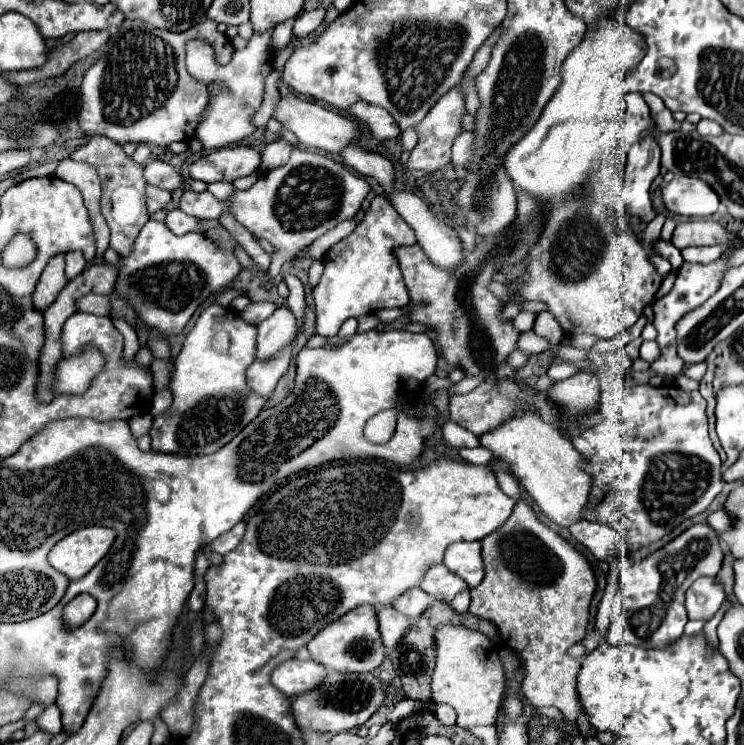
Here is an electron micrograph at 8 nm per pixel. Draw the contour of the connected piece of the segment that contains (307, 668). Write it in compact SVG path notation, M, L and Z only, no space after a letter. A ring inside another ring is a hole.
M288 659L272 671L272 685L286 697L296 697L298 693L314 689L324 679L324 675L326 669L316 661Z

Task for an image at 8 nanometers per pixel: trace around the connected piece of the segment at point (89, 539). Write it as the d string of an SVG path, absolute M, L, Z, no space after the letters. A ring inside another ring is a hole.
M84 527L58 541L48 553L48 561L70 581L76 581L108 553L112 541L116 541L116 531L110 527Z

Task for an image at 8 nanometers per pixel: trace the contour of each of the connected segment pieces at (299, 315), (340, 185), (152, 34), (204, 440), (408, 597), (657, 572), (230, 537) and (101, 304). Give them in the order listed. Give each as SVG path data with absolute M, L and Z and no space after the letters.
M286 275L284 277L288 289L290 289L290 295L288 295L288 309L294 313L296 321L298 321L298 331L296 331L296 337L298 333L302 333L302 325L304 325L304 309L306 309L306 295L304 295L304 287L300 283L298 277L294 275Z
M294 147L290 161L284 167L262 173L250 189L232 193L228 201L218 201L208 191L186 191L180 197L180 211L196 219L216 221L226 211L232 213L234 219L244 225L256 239L266 239L274 245L276 253L272 255L272 265L268 269L268 277L274 279L280 275L282 263L294 259L300 249L310 245L314 239L344 219L352 219L358 213L368 191L370 185L362 177L350 173L342 163L332 161L326 155Z
M126 19L118 33L110 37L108 45L100 49L98 61L86 71L84 83L82 83L82 111L80 111L80 127L88 135L104 135L120 145L124 143L154 143L158 147L168 147L174 141L190 141L194 137L194 131L198 127L198 119L202 111L208 105L208 91L204 85L196 83L186 67L184 67L184 45L190 39L204 39L216 49L216 61L220 65L226 65L232 55L234 47L230 39L216 31L216 23L206 19L200 25L194 25L192 29L184 33L172 33L166 29L156 29L154 25L148 25L140 19Z
M210 305L206 307L196 325L192 327L192 331L186 335L186 341L182 345L182 351L178 353L178 357L174 359L174 371L172 371L172 381L170 381L170 389L172 389L172 395L174 395L174 401L172 401L172 407L164 413L164 415L158 415L154 417L154 423L152 423L152 431L150 431L150 437L152 437L152 451L162 451L162 453L180 453L180 455L202 455L202 453L214 453L218 451L222 445L226 445L228 441L232 441L266 405L268 399L264 397L256 397L256 393L248 393L248 383L246 383L246 369L248 365L252 365L256 361L256 327L246 323L234 309L226 309L222 305Z
M416 587L416 589L410 589L408 593L402 593L392 603L392 607L396 607L400 613L404 613L410 619L416 619L416 617L420 617L430 607L430 603L432 603L430 601L430 595Z
M696 523L654 555L636 563L630 573L622 573L620 577L624 617L610 623L606 641L610 645L634 645L648 639L654 649L662 649L664 645L678 641L688 621L684 609L686 589L702 575L716 575L724 557L726 551L718 543L718 533L708 523Z
M244 521L236 523L228 533L220 535L220 537L218 537L216 541L212 541L208 547L212 547L212 551L224 555L224 553L228 553L230 549L234 549L234 547L240 543L242 535L244 535Z
M86 295L78 301L78 311L96 315L110 315L110 299L106 295Z

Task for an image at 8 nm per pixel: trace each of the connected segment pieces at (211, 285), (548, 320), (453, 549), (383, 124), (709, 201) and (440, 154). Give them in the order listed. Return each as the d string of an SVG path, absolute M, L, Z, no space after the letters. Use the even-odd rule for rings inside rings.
M148 221L140 231L134 251L122 257L116 291L128 299L138 317L162 335L178 335L190 321L198 305L236 281L242 265L234 251L218 247L204 233L174 235L164 223Z
M542 311L542 313L536 315L536 321L534 321L532 331L534 331L538 337L548 339L552 347L556 347L556 345L564 339L564 331L558 327L556 319L554 319L550 313L546 313L546 311Z
M480 541L472 543L452 543L446 549L444 565L462 577L470 587L476 587L484 577L482 557L480 557Z
M358 101L350 107L350 113L366 123L372 131L372 135L376 139L394 139L400 135L400 127L396 125L396 121L388 115L386 109L378 107L378 105L372 105L372 103L366 103L366 101Z
M678 175L662 187L662 201L672 215L698 219L712 217L720 203L708 183L686 175Z
M454 87L444 97L440 97L440 101L428 111L424 121L420 121L420 125L414 127L418 133L418 145L412 149L412 155L406 163L406 169L408 171L420 169L420 171L432 173L450 165L450 147L452 147L454 137L462 131L460 129L460 117L464 113L466 113L466 109L464 109L464 99L460 95L460 87Z

